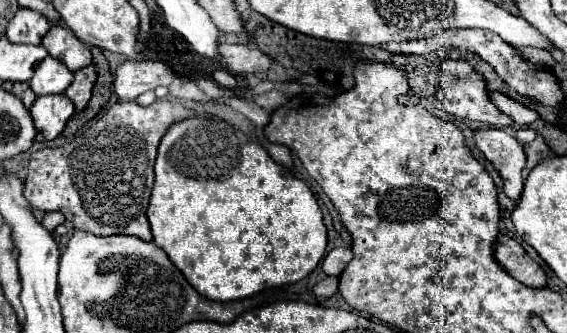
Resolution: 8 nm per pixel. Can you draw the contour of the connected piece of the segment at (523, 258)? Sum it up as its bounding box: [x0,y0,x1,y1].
[495,235,547,289]

